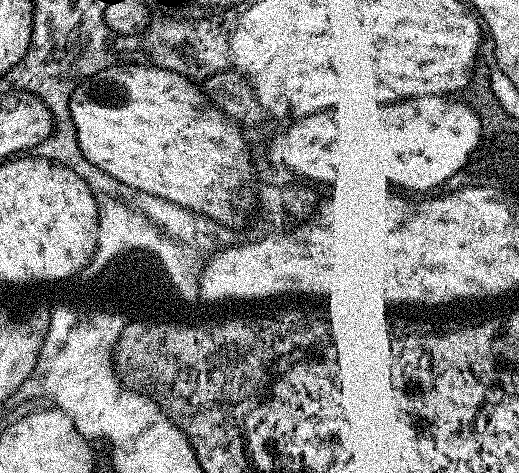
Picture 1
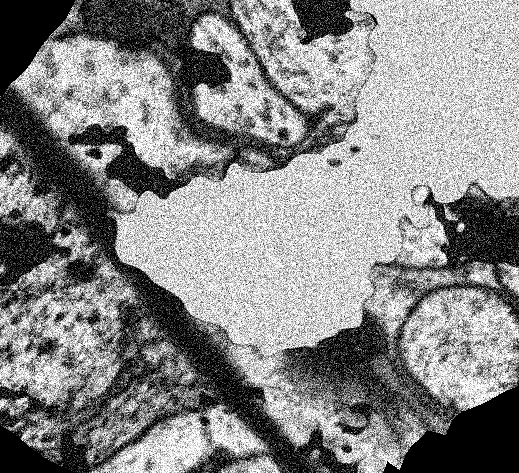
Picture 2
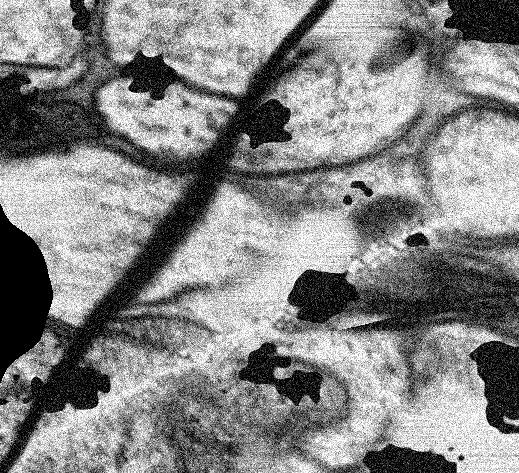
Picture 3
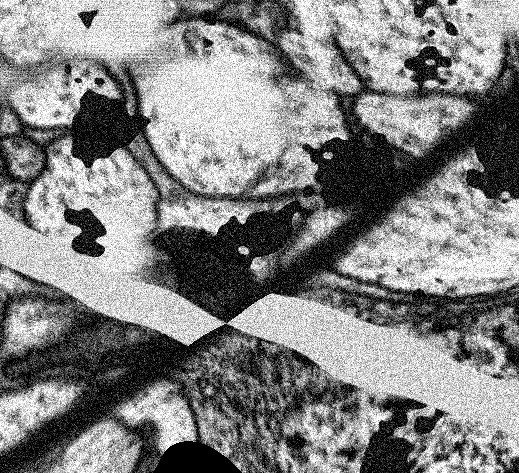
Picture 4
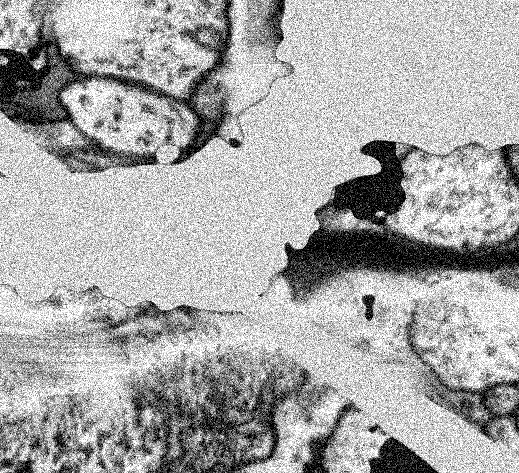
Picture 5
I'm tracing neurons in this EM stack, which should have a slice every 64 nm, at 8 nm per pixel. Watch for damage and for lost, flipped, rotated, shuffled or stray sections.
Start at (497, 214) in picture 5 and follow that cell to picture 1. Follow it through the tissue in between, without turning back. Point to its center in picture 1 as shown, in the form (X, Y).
(36, 217)

